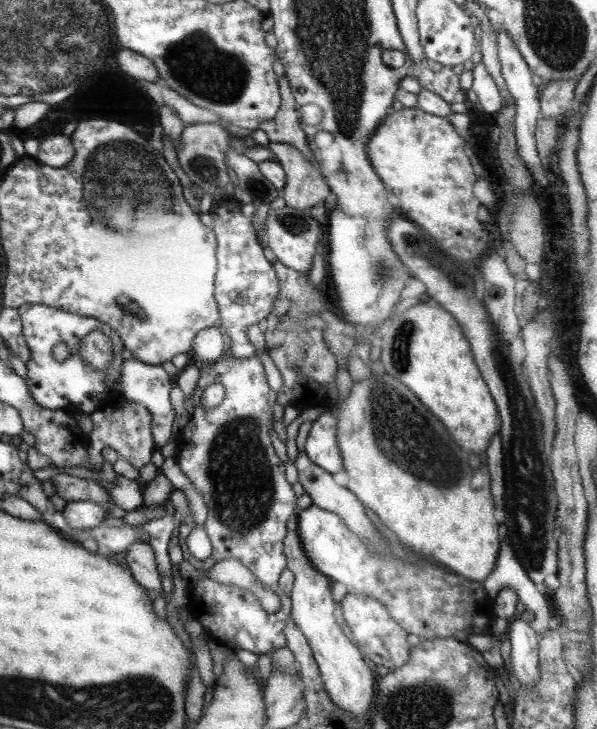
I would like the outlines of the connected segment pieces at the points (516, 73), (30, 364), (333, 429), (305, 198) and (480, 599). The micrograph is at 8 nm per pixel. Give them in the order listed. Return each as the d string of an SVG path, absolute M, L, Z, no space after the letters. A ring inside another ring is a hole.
M503 27L500 28L500 33L498 33L497 38L498 58L501 64L501 73L503 74L505 84L507 85L508 93L510 96L514 97L514 105L516 105L514 126L516 149L518 149L520 159L524 161L526 169L530 171L530 175L532 175L532 179L535 180L538 188L540 190L544 190L544 188L550 186L551 177L549 174L546 174L547 170L542 166L536 143L536 125L538 125L538 119L542 116L541 104L539 101L541 88L534 86L532 72L528 64L526 64L526 61L520 54L518 47L514 45L514 41L510 40L510 35L506 33L506 30Z
M22 304L17 307L22 319L22 334L30 349L30 358L26 360L26 384L34 401L49 411L60 411L68 406L81 408L81 412L91 415L102 409L109 409L120 402L120 370L122 370L122 350L124 343L114 329L97 318L83 317L46 305ZM98 330L112 340L112 362L104 370L90 368L80 356L80 341L88 333ZM66 344L70 348L68 359L58 362L54 359L54 346Z
M332 412L322 413L311 428L305 445L305 453L310 461L332 475L342 471L342 458L337 444L337 418Z
M270 142L268 147L286 172L286 186L282 190L286 206L306 210L323 204L331 190L315 164L290 144Z
M318 506L299 510L296 518L296 531L314 569L342 582L352 594L378 600L408 634L416 634L422 640L448 638L456 634L466 639L474 634L484 635L491 628L495 618L494 602L486 594L483 583L450 573L446 568L438 570L435 562L424 562L415 567L404 560L384 560L384 556L372 552L338 514Z

